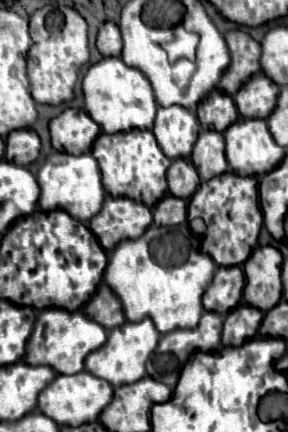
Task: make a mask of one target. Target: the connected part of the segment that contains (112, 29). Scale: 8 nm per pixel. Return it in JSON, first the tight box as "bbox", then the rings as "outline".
{"bbox":[96,21,122,57],"outline":[[[106,21],[100,27],[96,47],[104,57],[120,57],[120,53],[122,53],[122,35],[120,35],[120,29],[118,29],[116,23]]]}

